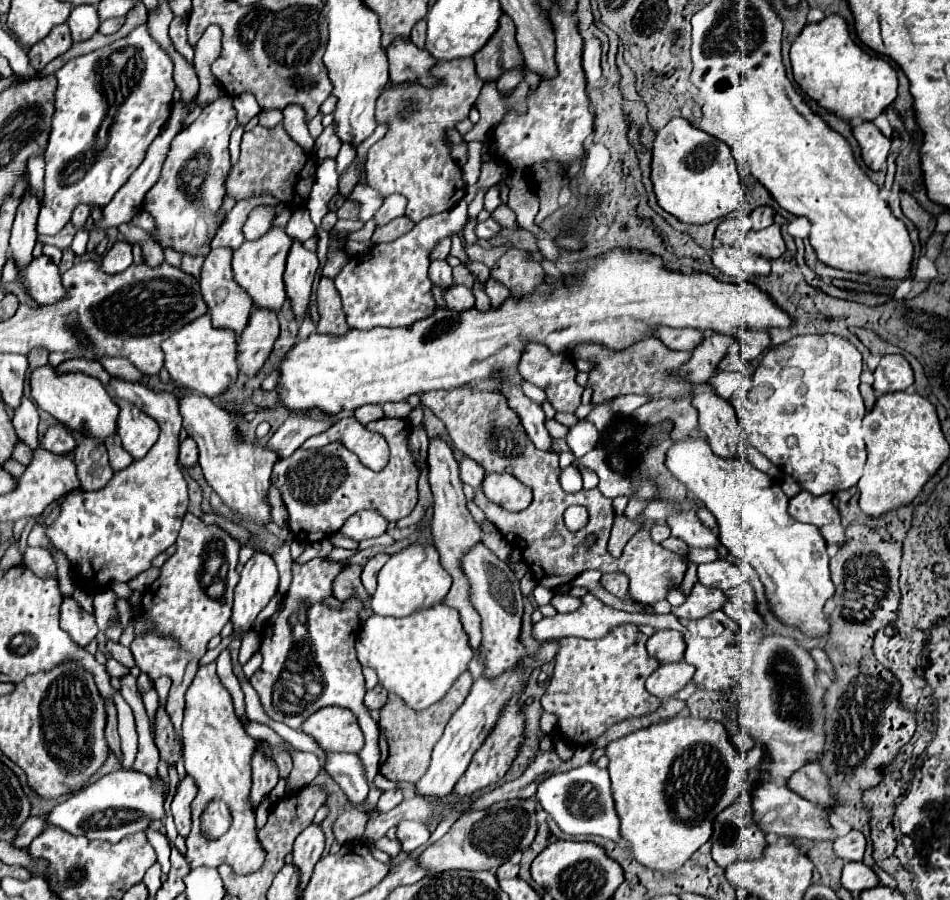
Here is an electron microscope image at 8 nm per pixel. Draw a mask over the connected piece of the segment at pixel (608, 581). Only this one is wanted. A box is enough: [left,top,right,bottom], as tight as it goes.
[600,573,633,602]

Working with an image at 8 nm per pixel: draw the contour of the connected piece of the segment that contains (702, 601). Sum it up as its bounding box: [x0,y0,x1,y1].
[671,583,726,620]

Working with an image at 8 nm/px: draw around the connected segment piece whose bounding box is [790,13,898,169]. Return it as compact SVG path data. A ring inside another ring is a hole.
M836 13L826 15L818 23L808 23L790 49L792 75L794 81L816 99L822 107L834 111L836 115L852 121L864 119L852 129L856 141L862 147L864 163L870 169L880 169L886 163L890 151L890 139L872 123L890 103L896 99L898 71L896 67L876 55L866 53L852 37L848 21Z

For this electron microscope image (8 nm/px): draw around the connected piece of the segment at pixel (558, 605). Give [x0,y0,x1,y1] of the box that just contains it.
[552,595,580,613]

